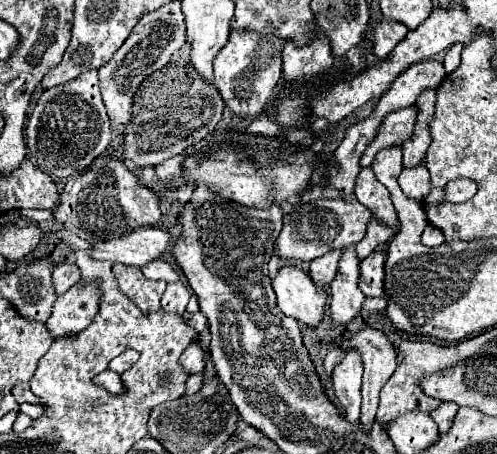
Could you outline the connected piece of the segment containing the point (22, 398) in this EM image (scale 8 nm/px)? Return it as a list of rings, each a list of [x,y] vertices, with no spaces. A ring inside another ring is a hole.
[[[18,382],[18,384],[14,386],[12,394],[14,394],[14,398],[16,398],[16,402],[18,402],[18,404],[22,404],[22,402],[38,404],[38,396],[34,396],[34,394],[30,392],[30,386],[28,386],[26,382]]]

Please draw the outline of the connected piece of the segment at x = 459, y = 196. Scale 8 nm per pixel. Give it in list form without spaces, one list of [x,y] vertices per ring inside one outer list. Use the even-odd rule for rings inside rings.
[[[468,178],[448,182],[446,186],[446,198],[450,202],[464,202],[464,200],[470,200],[474,194],[476,194],[476,182]]]

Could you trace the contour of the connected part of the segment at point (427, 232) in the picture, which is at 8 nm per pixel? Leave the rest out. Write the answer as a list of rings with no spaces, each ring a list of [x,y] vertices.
[[[426,226],[422,232],[422,244],[424,246],[440,246],[440,244],[444,244],[444,234],[434,226]]]

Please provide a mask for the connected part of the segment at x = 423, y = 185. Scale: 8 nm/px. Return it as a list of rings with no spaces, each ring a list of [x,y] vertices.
[[[418,164],[416,168],[406,168],[402,170],[402,174],[398,176],[398,184],[402,188],[402,192],[408,196],[408,198],[416,198],[416,200],[424,200],[422,196],[426,192],[430,192],[430,174],[426,170],[424,164]]]

